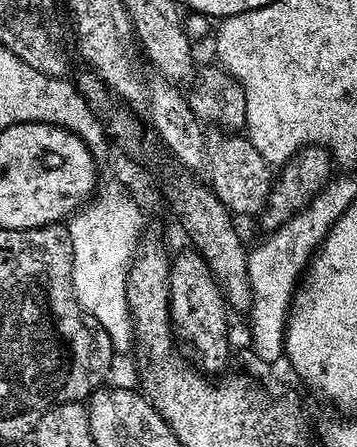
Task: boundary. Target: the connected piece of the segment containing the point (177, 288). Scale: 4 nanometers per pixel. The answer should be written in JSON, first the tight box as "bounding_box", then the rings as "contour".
{"bounding_box":[171,250,229,373],"contour":[[[194,250],[179,252],[171,260],[171,327],[179,336],[199,352],[198,363],[202,371],[222,373],[227,364],[227,315],[229,309],[219,283],[215,280],[205,258]]]}

